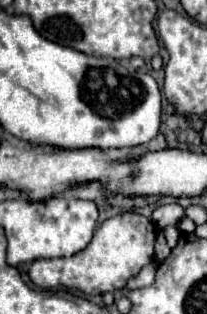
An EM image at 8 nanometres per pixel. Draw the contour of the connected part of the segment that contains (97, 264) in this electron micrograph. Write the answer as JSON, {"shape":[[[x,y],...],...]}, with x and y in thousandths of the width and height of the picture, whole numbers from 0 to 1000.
{"shape":[[[652,675],[565,682],[507,701],[440,764],[440,777],[333,815],[333,822],[237,822],[169,828],[140,854],[140,885],[169,911],[246,917],[362,917],[411,936],[507,936],[575,917],[604,917],[614,892],[652,879],[691,847],[739,834],[739,771],[749,771],[749,713]]]}

